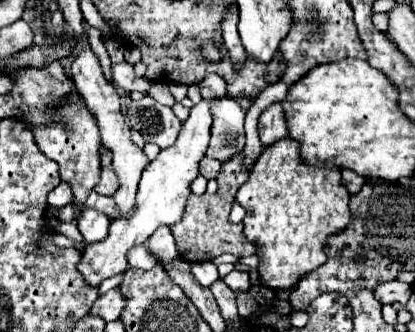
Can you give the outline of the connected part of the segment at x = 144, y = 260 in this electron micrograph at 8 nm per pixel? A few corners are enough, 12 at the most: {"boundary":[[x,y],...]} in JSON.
{"boundary":[[145,245],[129,249],[127,261],[135,269],[151,269],[157,259]]}

